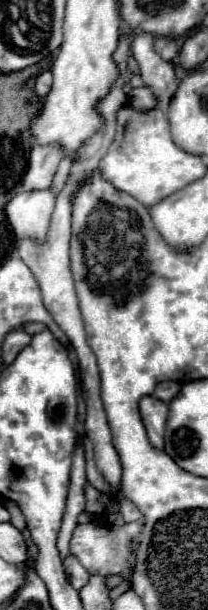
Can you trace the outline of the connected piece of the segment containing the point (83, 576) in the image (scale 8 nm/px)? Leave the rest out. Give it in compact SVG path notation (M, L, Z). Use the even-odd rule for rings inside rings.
M67 556L67 560L63 560L63 568L71 576L71 586L75 590L81 590L89 582L89 572L79 564L79 560L75 560L75 556Z

